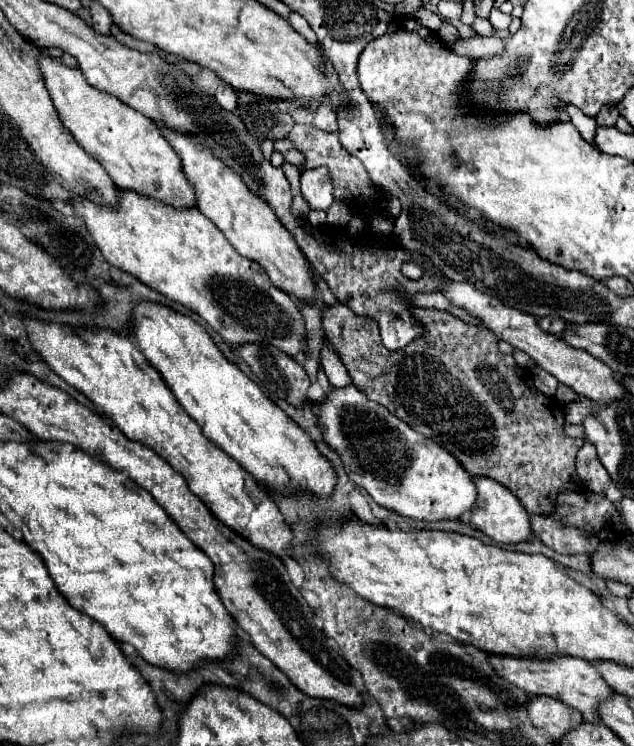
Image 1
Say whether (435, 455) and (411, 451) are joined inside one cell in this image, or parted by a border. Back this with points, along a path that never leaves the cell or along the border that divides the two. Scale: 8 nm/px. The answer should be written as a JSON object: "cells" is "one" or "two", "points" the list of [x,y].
{"cells":"one","points":[[423,454]]}

